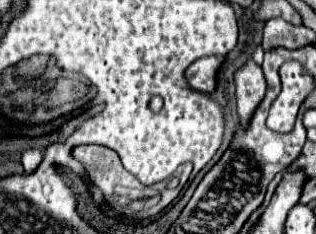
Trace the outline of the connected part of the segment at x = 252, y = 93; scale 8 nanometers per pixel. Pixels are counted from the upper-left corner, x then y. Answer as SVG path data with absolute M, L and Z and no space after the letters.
M248 61L242 69L236 71L236 101L240 125L248 127L256 107L264 99L264 93L266 93L264 73L254 61Z

